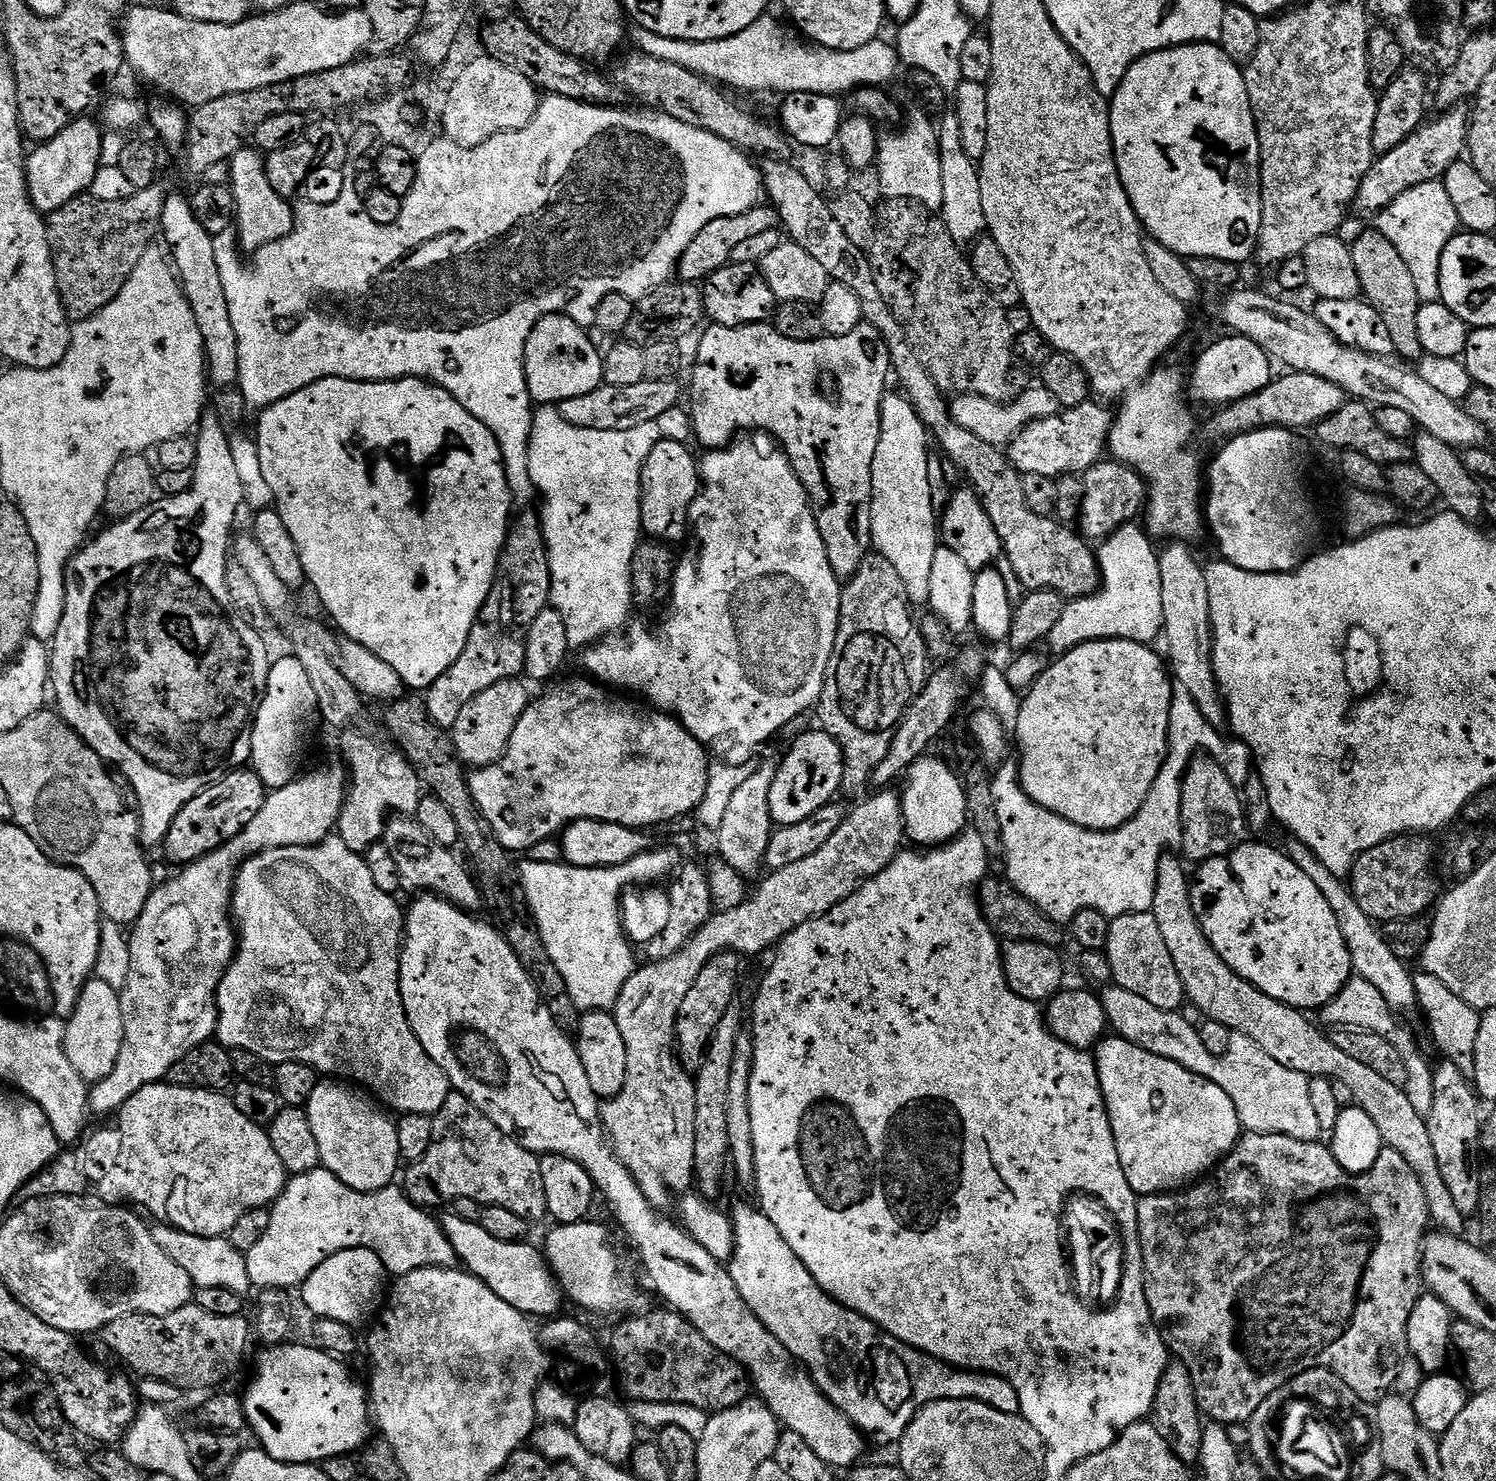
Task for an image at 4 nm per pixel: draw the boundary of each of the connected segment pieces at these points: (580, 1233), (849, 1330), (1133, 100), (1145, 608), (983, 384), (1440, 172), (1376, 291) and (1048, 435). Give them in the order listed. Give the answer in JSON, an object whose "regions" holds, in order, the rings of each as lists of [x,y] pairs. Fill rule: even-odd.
{"regions":[[[[592,1223],[556,1224],[548,1241],[542,1244],[542,1251],[569,1301],[592,1312],[620,1312],[632,1300],[632,1284],[620,1269],[616,1248],[607,1230]]],[[[740,1204],[731,1209],[732,1233],[736,1235],[736,1245],[732,1251],[730,1271],[738,1294],[754,1310],[756,1317],[786,1346],[793,1360],[806,1369],[812,1381],[820,1387],[821,1394],[835,1408],[842,1410],[850,1418],[854,1427],[860,1429],[869,1441],[876,1444],[895,1445],[910,1426],[920,1408],[925,1408],[931,1400],[977,1400],[989,1404],[1002,1414],[1017,1414],[1020,1411],[1018,1390],[1006,1378],[995,1376],[992,1372],[973,1372],[963,1368],[953,1368],[943,1360],[935,1360],[901,1340],[896,1340],[885,1332],[875,1320],[868,1320],[838,1303],[833,1296],[822,1290],[815,1278],[806,1270],[806,1266],[790,1250],[786,1238],[778,1234],[778,1226],[766,1218],[766,1214],[748,1204]]],[[[1219,43],[1215,44],[1183,44],[1177,48],[1163,48],[1161,52],[1152,52],[1148,56],[1143,56],[1138,62],[1134,62],[1134,66],[1130,66],[1130,70],[1126,74],[1126,78],[1122,78],[1122,82],[1118,86],[1118,90],[1110,98],[1110,122],[1112,123],[1112,145],[1116,151],[1116,165],[1120,171],[1122,178],[1122,186],[1126,190],[1126,194],[1130,198],[1130,206],[1134,206],[1136,217],[1140,219],[1143,231],[1147,233],[1151,239],[1157,240],[1162,246],[1166,246],[1170,250],[1174,250],[1179,256],[1191,258],[1222,258],[1226,262],[1234,262],[1243,265],[1244,260],[1252,260],[1256,255],[1256,243],[1260,237],[1262,226],[1262,198],[1260,197],[1260,147],[1258,146],[1258,134],[1256,133],[1256,123],[1254,122],[1254,114],[1250,106],[1250,98],[1246,90],[1246,82],[1244,81],[1244,73],[1241,65],[1236,64],[1227,54],[1220,49]]],[[[1136,522],[1124,524],[1099,545],[1100,589],[1093,596],[1081,596],[1065,603],[1062,618],[1058,618],[1058,626],[1054,626],[1046,641],[1047,647],[1053,648],[1053,653],[1063,654],[1086,640],[1133,640],[1151,645],[1152,639],[1161,635],[1164,619],[1160,557],[1157,549],[1152,549],[1153,541],[1147,531],[1138,525]]],[[[893,196],[883,202],[884,205],[876,208],[876,233],[866,255],[874,270],[874,282],[878,282],[882,298],[886,298],[886,306],[890,306],[894,318],[898,318],[904,327],[910,346],[914,346],[918,358],[922,358],[922,366],[926,366],[930,378],[934,378],[945,394],[985,396],[1001,402],[1013,399],[1018,387],[1012,367],[1017,367],[1018,361],[1014,333],[1010,322],[1006,322],[1006,310],[994,302],[994,298],[990,298],[990,290],[978,282],[971,259],[957,244],[950,230],[946,230],[937,213],[924,207],[922,202],[901,196]]],[[[1461,106],[1443,112],[1437,117],[1425,121],[1410,138],[1404,139],[1394,150],[1373,161],[1356,195],[1354,204],[1357,209],[1379,214],[1382,209],[1392,205],[1406,190],[1424,185],[1426,182],[1441,181],[1446,170],[1465,155],[1468,147],[1469,111]]],[[[1366,230],[1350,246],[1354,258],[1354,270],[1358,270],[1358,282],[1363,299],[1382,316],[1387,333],[1393,343],[1394,353],[1401,361],[1419,362],[1426,353],[1418,339],[1418,310],[1422,303],[1420,284],[1410,275],[1410,266],[1386,234]]],[[[1089,398],[1086,403],[1063,409],[1062,414],[1030,422],[1007,445],[1006,455],[1017,472],[1046,474],[1053,478],[1080,476],[1090,466],[1100,463],[1108,446],[1114,412],[1111,407]],[[1108,407],[1108,408],[1103,408]]]]}

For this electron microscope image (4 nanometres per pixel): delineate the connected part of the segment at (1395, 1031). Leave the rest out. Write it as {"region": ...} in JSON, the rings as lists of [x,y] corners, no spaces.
{"region":[[[1353,975],[1352,979],[1346,982],[1344,989],[1330,1003],[1324,1005],[1322,1015],[1324,1015],[1325,1020],[1323,1023],[1328,1026],[1363,1028],[1366,1032],[1389,1037],[1406,1062],[1408,1081],[1404,1087],[1404,1092],[1409,1096],[1411,1105],[1418,1110],[1418,1114],[1425,1118],[1428,1117],[1430,1106],[1434,1106],[1433,1065],[1431,1063],[1428,1065],[1428,1060],[1420,1053],[1415,1038],[1406,1029],[1396,1028],[1397,1013],[1392,1011],[1391,1006],[1386,1002],[1386,998],[1382,998],[1382,994],[1378,994],[1378,989],[1370,986],[1370,982],[1366,982],[1361,976]]]}

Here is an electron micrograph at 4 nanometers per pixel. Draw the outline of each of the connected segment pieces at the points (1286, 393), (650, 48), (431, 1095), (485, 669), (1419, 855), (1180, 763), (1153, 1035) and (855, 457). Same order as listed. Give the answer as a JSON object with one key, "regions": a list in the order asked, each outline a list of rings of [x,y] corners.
{"regions":[[[[1289,371],[1288,376],[1277,375],[1270,386],[1266,386],[1266,390],[1262,390],[1258,394],[1250,394],[1241,400],[1235,400],[1230,405],[1221,407],[1214,416],[1208,421],[1201,423],[1198,428],[1198,440],[1204,444],[1223,445],[1232,439],[1233,436],[1240,436],[1243,432],[1255,432],[1258,428],[1287,428],[1289,430],[1297,430],[1296,428],[1308,428],[1322,423],[1326,418],[1330,418],[1330,414],[1334,414],[1340,407],[1346,403],[1346,393],[1334,382],[1328,382],[1326,378],[1318,378],[1314,374],[1306,374],[1305,372]]],[[[765,14],[759,16],[746,30],[730,38],[694,42],[662,38],[647,32],[645,28],[637,27],[635,45],[641,52],[666,62],[674,62],[674,66],[682,66],[737,93],[809,92],[836,98],[841,95],[839,92],[852,92],[855,88],[880,88],[890,83],[902,69],[900,52],[891,39],[877,38],[866,46],[858,46],[858,50],[835,52],[805,42],[791,27],[788,28],[784,28],[783,22],[775,20],[772,14]]],[[[336,834],[329,836],[327,840],[321,840],[318,844],[267,848],[264,852],[247,857],[236,873],[234,891],[231,893],[230,912],[238,925],[238,947],[232,958],[232,964],[224,971],[224,977],[216,991],[215,1039],[229,1050],[234,1048],[250,1050],[250,1054],[258,1054],[258,1058],[267,1060],[273,1066],[293,1060],[316,1069],[317,1073],[325,1077],[355,1082],[367,1089],[381,1105],[387,1106],[393,1113],[435,1116],[438,1110],[442,1110],[442,1102],[446,1102],[450,1085],[448,1075],[438,1066],[438,1062],[434,1062],[422,1050],[422,1042],[418,1042],[414,1030],[410,1030],[410,1022],[402,1006],[400,949],[404,942],[406,912],[402,904],[400,908],[396,899],[393,893],[378,890],[363,855],[350,850],[350,846],[346,846],[346,842],[342,842]]],[[[532,510],[524,512],[511,521],[508,529],[508,537],[504,543],[504,549],[500,552],[500,567],[496,570],[496,580],[492,583],[490,594],[470,630],[470,638],[466,638],[466,650],[458,654],[458,662],[438,678],[438,682],[431,684],[429,688],[423,689],[422,699],[430,718],[442,729],[451,730],[454,722],[462,714],[462,709],[467,706],[473,698],[478,698],[482,690],[490,690],[490,686],[497,682],[517,679],[524,671],[526,662],[526,638],[530,626],[534,626],[534,618],[542,614],[542,610],[549,607],[552,595],[552,579],[550,578],[550,562],[548,561],[548,547],[544,541],[544,529],[539,515],[536,516]]],[[[1424,834],[1395,836],[1356,859],[1350,873],[1350,887],[1358,906],[1366,910],[1371,920],[1387,922],[1423,917],[1424,911],[1437,903],[1442,888],[1436,885],[1432,873],[1432,844],[1428,840],[1431,839]]],[[[1173,683],[1168,753],[1162,762],[1162,770],[1142,810],[1138,810],[1138,814],[1134,814],[1130,822],[1112,832],[1095,832],[1082,826],[1074,826],[1074,822],[1066,822],[1066,818],[1038,806],[1038,802],[1034,802],[1024,793],[1019,767],[1011,762],[999,765],[992,776],[992,789],[994,806],[998,806],[998,822],[1002,822],[1003,867],[1008,868],[1008,883],[1013,884],[1026,898],[1030,898],[1030,902],[1034,902],[1034,906],[1038,906],[1042,914],[1046,914],[1061,926],[1071,925],[1078,910],[1098,910],[1098,914],[1106,914],[1109,918],[1135,912],[1151,912],[1154,886],[1158,878],[1158,862],[1169,850],[1179,849],[1182,842],[1182,788],[1184,775],[1192,760],[1201,754],[1211,756],[1220,764],[1222,770],[1228,772],[1228,776],[1237,786],[1244,786],[1248,780],[1248,771],[1253,771],[1254,761],[1248,745],[1243,740],[1227,740],[1224,734],[1204,717],[1202,710],[1198,708],[1198,702],[1194,702],[1194,697],[1187,692],[1186,686]]],[[[1115,986],[1102,992],[1102,999],[1109,1029],[1115,1035],[1134,1042],[1134,1046],[1142,1046],[1142,1050],[1150,1050],[1150,1054],[1158,1054],[1158,1058],[1170,1058],[1170,1062],[1178,1062],[1178,1066],[1222,1086],[1230,1094],[1241,1125],[1247,1131],[1286,1134],[1299,1140],[1321,1139],[1318,1117],[1310,1102],[1309,1077],[1298,1074],[1298,1070],[1286,1070],[1282,1062],[1274,1062],[1258,1042],[1233,1035],[1230,1051],[1225,1056],[1215,1056],[1202,1043],[1199,1027],[1192,1025],[1184,1014],[1158,1010],[1158,1006],[1146,1002],[1139,994]]],[[[768,322],[747,324],[741,328],[712,324],[705,327],[703,332],[704,337],[701,338],[700,345],[696,348],[696,365],[692,368],[692,428],[696,431],[696,440],[701,444],[701,449],[727,448],[741,430],[759,430],[768,433],[787,454],[802,486],[808,492],[812,512],[816,516],[816,525],[822,534],[822,542],[826,546],[826,554],[830,558],[830,566],[834,570],[836,579],[841,582],[851,580],[854,574],[858,574],[858,566],[862,566],[862,562],[873,551],[872,527],[870,526],[872,467],[874,466],[874,454],[878,450],[880,441],[880,407],[886,395],[884,387],[887,386],[888,376],[890,380],[892,372],[890,354],[886,350],[886,342],[882,338],[882,334],[878,334],[878,330],[874,326],[865,323],[850,330],[850,334],[845,336],[825,335],[823,340],[811,340],[810,342],[794,342],[790,338],[778,334],[778,330]]]]}

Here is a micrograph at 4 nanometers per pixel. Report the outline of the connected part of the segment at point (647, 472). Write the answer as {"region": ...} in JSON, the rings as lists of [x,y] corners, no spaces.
{"region":[[[662,438],[654,450],[650,450],[650,458],[642,466],[642,478],[640,479],[640,526],[651,539],[661,542],[673,542],[684,536],[684,531],[690,528],[690,513],[692,503],[696,501],[696,495],[700,492],[700,466],[697,457],[692,457],[692,452],[684,444],[676,440]]]}

